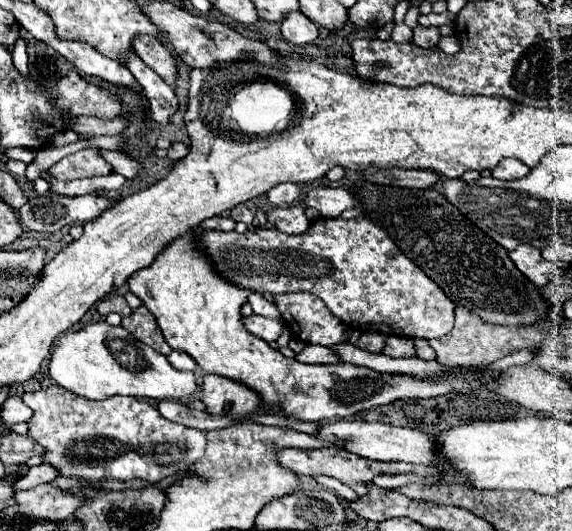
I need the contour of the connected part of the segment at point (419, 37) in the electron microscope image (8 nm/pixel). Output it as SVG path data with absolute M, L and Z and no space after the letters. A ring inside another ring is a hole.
M417 26L413 30L413 44L421 48L435 48L437 42L441 40L441 32L437 26Z

